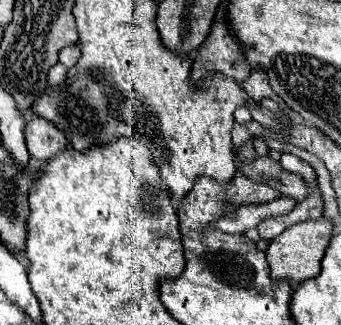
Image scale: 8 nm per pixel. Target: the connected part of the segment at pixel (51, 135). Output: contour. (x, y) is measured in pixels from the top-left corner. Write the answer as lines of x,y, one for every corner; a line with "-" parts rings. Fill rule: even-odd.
33,115
27,125
25,125
25,135
27,135
27,149
31,157
39,159
41,163
47,161
49,157
55,157
59,151
67,147
65,133
57,129
51,121
45,117

